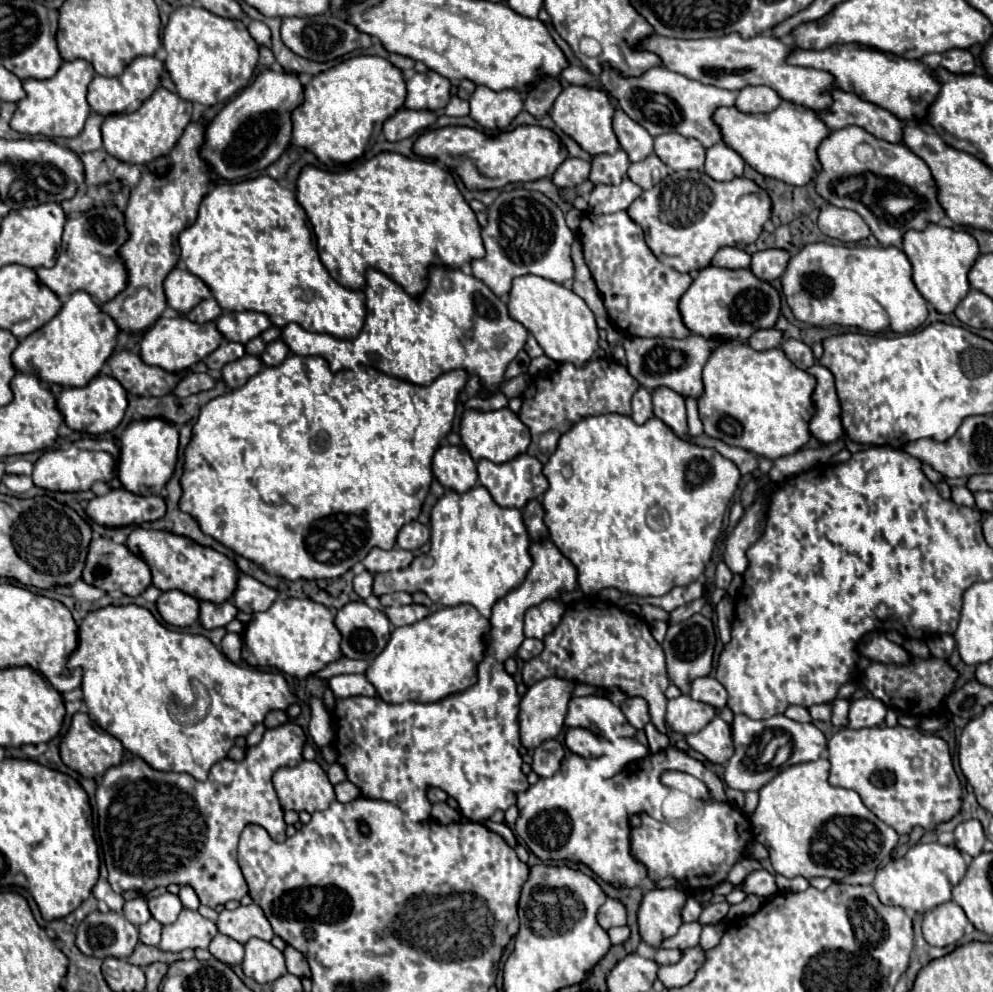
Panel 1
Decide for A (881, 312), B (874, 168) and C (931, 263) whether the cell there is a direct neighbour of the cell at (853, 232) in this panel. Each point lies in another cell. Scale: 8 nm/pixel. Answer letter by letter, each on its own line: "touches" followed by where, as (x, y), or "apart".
A: touches (854, 243)
B: touches (856, 213)
C: apart

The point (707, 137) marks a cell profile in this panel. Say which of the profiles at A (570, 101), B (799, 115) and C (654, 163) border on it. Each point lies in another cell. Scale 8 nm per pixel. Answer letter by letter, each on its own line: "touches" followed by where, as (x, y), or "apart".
A: touches (610, 97)
B: touches (717, 124)
C: apart

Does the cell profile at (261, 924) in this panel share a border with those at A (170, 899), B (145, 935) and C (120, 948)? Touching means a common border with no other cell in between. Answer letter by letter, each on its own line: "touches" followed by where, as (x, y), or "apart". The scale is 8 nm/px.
A: apart
B: apart
C: apart

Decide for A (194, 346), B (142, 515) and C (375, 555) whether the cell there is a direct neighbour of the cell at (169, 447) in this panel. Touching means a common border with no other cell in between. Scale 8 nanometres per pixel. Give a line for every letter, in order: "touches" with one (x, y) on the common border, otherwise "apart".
A: apart
B: touches (137, 493)
C: apart

